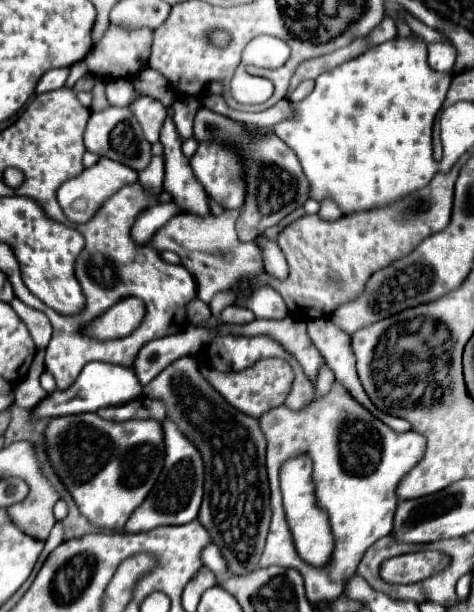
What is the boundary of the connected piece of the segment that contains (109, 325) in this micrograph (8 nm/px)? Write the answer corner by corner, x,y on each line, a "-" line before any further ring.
125,298
117,302
113,308
109,308
103,316
93,320
87,326
87,334
101,338
101,340
113,340
113,338
123,338
141,324
145,316
145,304
137,298

